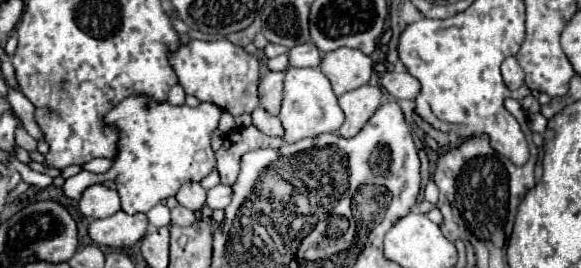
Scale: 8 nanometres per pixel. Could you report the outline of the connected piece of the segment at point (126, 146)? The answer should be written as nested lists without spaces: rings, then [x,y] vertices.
[[[126,98],[114,110],[106,114],[106,122],[120,128],[118,156],[114,164],[104,174],[80,172],[66,180],[62,186],[64,194],[72,200],[80,200],[82,192],[92,184],[102,184],[104,180],[116,180],[116,190],[120,196],[122,210],[126,214],[148,212],[160,200],[176,196],[182,184],[200,182],[208,176],[214,166],[214,150],[210,146],[212,132],[218,128],[222,110],[210,102],[202,102],[198,108],[172,106],[168,102],[154,102],[152,98]]]

